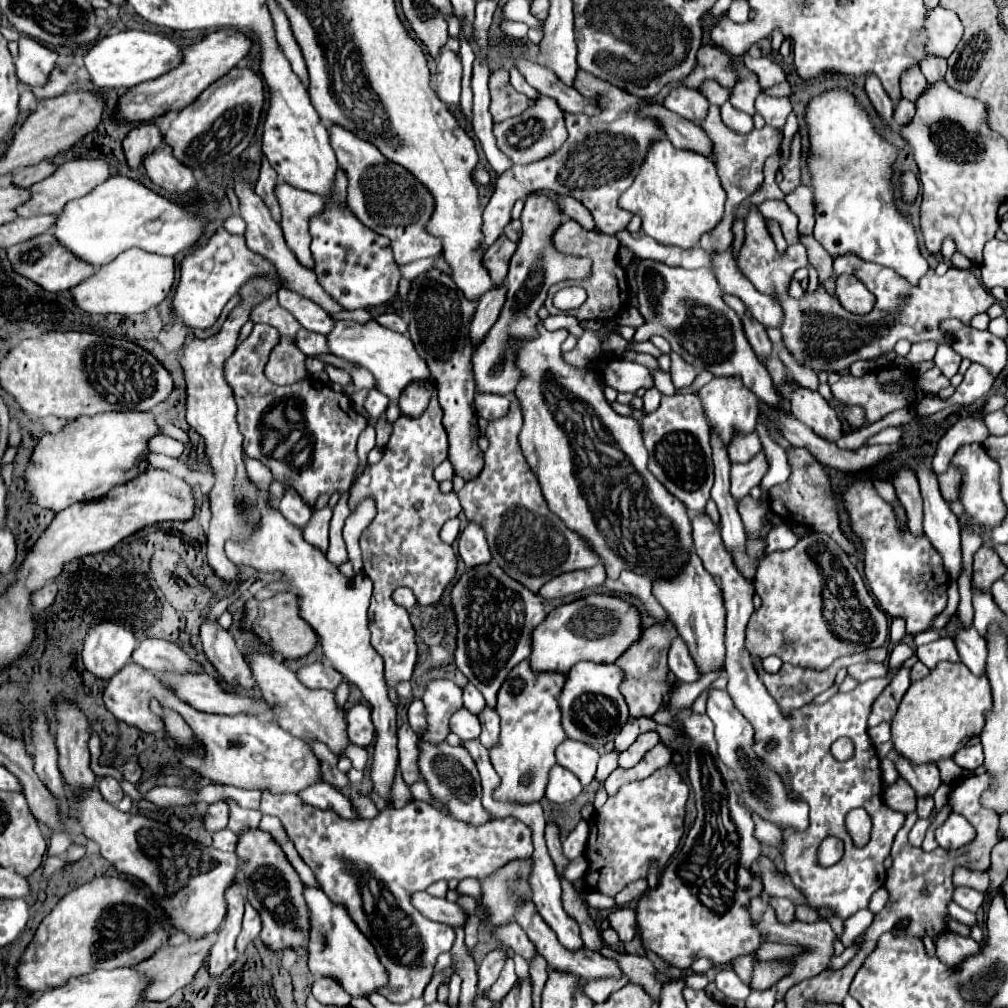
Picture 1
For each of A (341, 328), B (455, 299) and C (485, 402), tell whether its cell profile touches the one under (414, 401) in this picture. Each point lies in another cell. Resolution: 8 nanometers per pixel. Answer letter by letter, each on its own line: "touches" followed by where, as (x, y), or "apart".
A: touches (408, 384)
B: touches (434, 384)
C: apart

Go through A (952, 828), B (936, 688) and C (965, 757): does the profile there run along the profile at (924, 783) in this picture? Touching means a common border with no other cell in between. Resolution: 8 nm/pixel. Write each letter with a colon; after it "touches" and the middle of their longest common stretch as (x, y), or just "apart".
A: apart
B: touches (912, 761)
C: apart

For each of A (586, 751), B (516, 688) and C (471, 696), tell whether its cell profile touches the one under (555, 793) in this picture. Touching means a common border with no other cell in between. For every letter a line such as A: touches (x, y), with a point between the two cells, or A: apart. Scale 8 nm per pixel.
A: touches (572, 772)
B: touches (548, 778)
C: apart

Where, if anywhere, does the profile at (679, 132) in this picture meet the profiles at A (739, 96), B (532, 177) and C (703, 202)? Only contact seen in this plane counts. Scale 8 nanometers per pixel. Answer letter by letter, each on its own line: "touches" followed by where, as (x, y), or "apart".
A: apart
B: touches (654, 116)
C: touches (687, 149)

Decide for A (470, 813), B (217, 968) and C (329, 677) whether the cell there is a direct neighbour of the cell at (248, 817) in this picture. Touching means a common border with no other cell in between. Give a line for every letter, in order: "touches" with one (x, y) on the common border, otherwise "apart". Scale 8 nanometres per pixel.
A: apart
B: apart
C: apart

